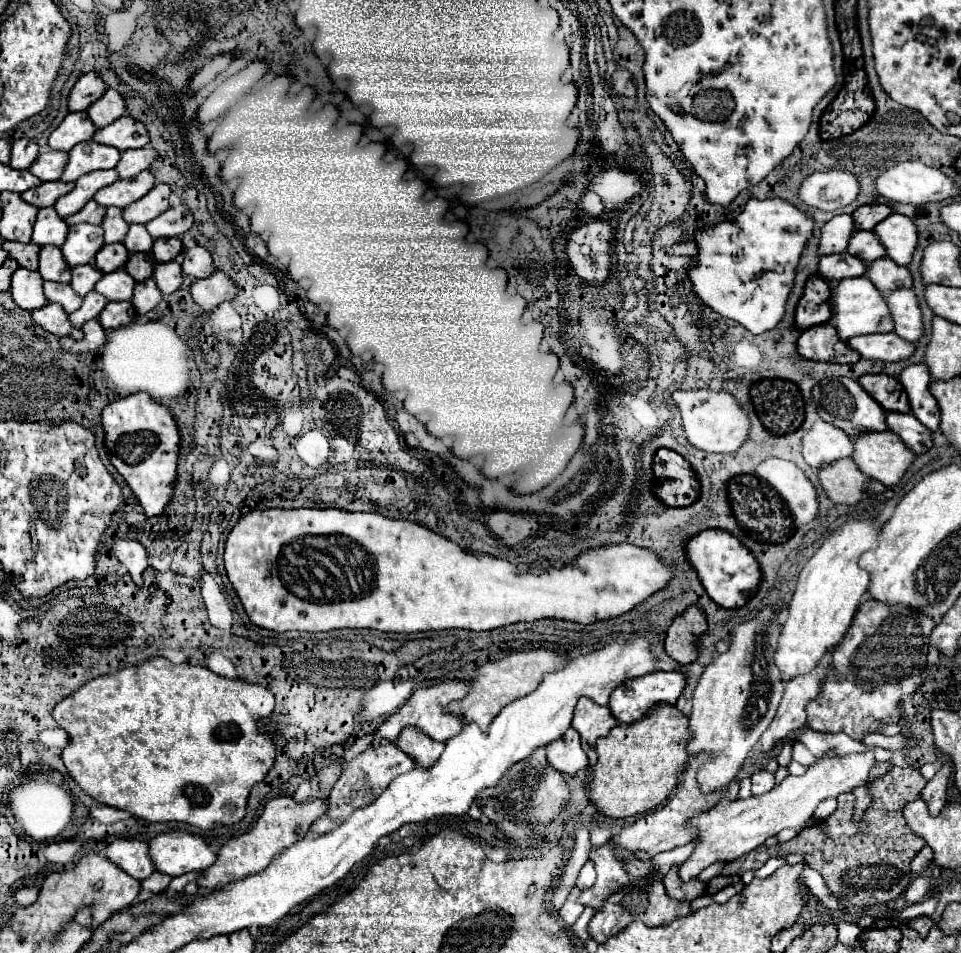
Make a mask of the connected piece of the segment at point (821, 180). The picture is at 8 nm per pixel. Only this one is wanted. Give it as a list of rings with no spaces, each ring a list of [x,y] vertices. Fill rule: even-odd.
[[[825,171],[807,177],[799,189],[799,197],[805,205],[837,211],[851,205],[859,195],[859,179],[849,171]]]

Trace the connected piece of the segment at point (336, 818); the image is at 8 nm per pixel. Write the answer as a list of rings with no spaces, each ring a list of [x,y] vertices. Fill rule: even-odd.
[[[381,741],[379,749],[375,747],[367,747],[361,755],[357,755],[341,773],[341,777],[337,779],[327,803],[329,809],[323,813],[323,817],[319,817],[313,825],[311,831],[321,835],[321,833],[329,833],[333,831],[341,821],[347,819],[347,815],[359,807],[365,807],[369,801],[375,801],[385,789],[387,785],[401,773],[407,773],[415,769],[415,761],[405,755],[401,749],[397,749],[397,745],[393,745],[391,741]]]

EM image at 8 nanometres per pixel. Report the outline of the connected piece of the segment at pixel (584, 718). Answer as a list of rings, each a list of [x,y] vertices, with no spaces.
[[[581,697],[577,707],[575,707],[575,715],[573,715],[573,723],[571,727],[577,729],[577,733],[581,735],[581,743],[585,753],[589,755],[589,765],[593,767],[597,763],[597,753],[595,753],[595,741],[599,737],[609,735],[609,731],[617,725],[617,719],[609,713],[609,707],[601,707],[595,701]]]

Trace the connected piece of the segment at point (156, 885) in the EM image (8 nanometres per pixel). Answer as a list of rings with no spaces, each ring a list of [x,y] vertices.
[[[157,871],[151,873],[151,877],[147,877],[147,879],[141,881],[139,899],[135,899],[135,903],[143,903],[143,901],[151,899],[153,895],[161,893],[161,891],[169,885],[169,881],[171,881],[171,877],[167,877],[167,875],[163,875],[163,873],[157,873]]]

